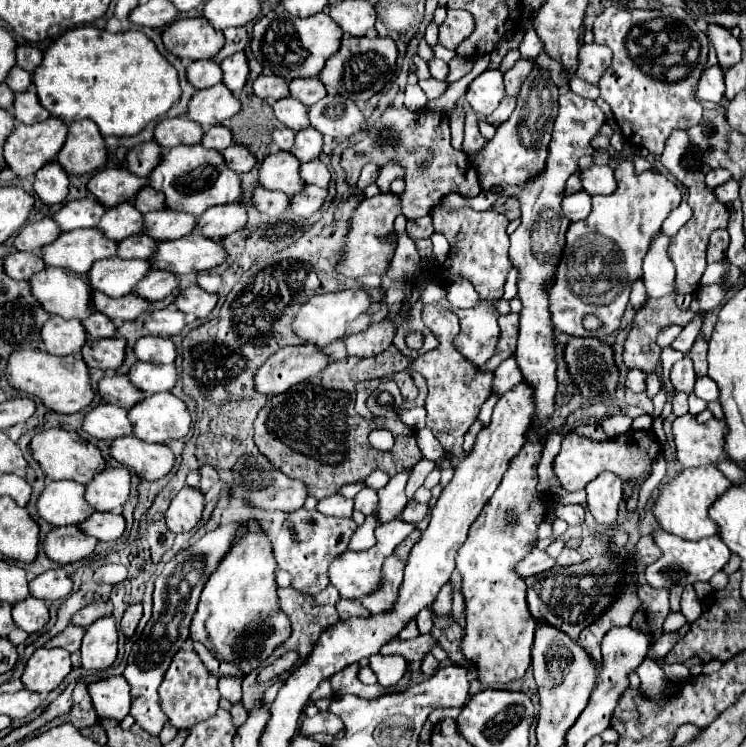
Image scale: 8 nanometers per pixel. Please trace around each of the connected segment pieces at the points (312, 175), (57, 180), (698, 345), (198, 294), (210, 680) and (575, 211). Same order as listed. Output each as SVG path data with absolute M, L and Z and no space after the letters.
M311 161L311 163L303 163L301 165L301 177L307 181L307 183L313 183L313 185L319 185L319 187L329 187L331 183L331 173L327 169L327 165L323 165L321 161Z
M57 161L45 165L43 169L39 169L35 173L33 189L41 197L41 201L47 205L55 205L55 203L65 201L67 187L69 187L69 177Z
M699 335L693 343L693 347L685 353L685 357L689 357L693 361L693 367L695 367L695 373L701 377L701 375L707 375L707 339L703 335Z
M193 285L193 287L183 289L177 295L175 307L181 309L183 313L187 313L187 315L195 315L197 319L205 319L213 311L217 301L219 301L219 295L207 293L199 285Z
M181 649L175 653L167 673L163 675L163 683L159 687L159 697L161 697L161 709L167 713L169 723L177 729L183 727L193 727L195 723L207 721L209 717L215 715L219 709L219 687L217 679L207 671L203 661L193 649Z
M579 191L575 195L567 195L563 199L563 215L571 223L585 219L589 215L589 211L591 211L591 195L585 191Z

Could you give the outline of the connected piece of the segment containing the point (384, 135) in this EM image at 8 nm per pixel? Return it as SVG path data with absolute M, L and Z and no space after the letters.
M391 105L373 123L373 127L367 129L367 135L359 143L343 151L341 167L345 169L349 185L355 185L363 165L385 165L389 161L401 163L407 169L405 191L401 193L401 209L407 219L425 217L435 207L435 201L439 201L445 193L457 191L467 197L475 197L481 193L479 177L477 171L471 169L469 157L453 149L449 143L449 117L423 117L419 113L407 111L405 107Z

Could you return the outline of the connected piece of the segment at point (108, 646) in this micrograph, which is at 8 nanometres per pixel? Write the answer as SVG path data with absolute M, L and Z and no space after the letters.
M103 617L87 627L81 645L83 669L107 669L117 659L117 629L113 617Z

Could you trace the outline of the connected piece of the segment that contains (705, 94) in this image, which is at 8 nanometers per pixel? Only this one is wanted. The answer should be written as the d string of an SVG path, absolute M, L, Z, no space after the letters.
M719 65L709 67L703 71L703 77L699 81L699 89L697 89L697 97L701 101L713 101L719 103L723 99L723 71L719 69Z

